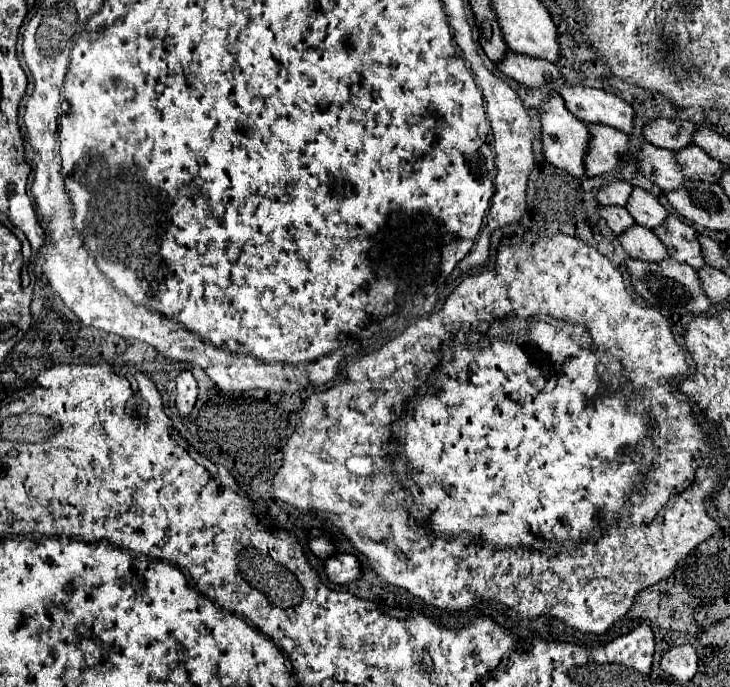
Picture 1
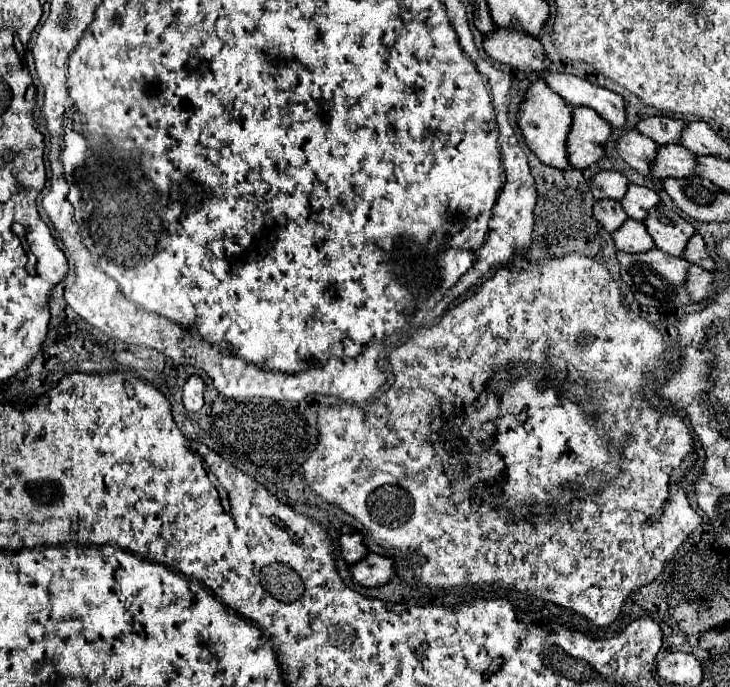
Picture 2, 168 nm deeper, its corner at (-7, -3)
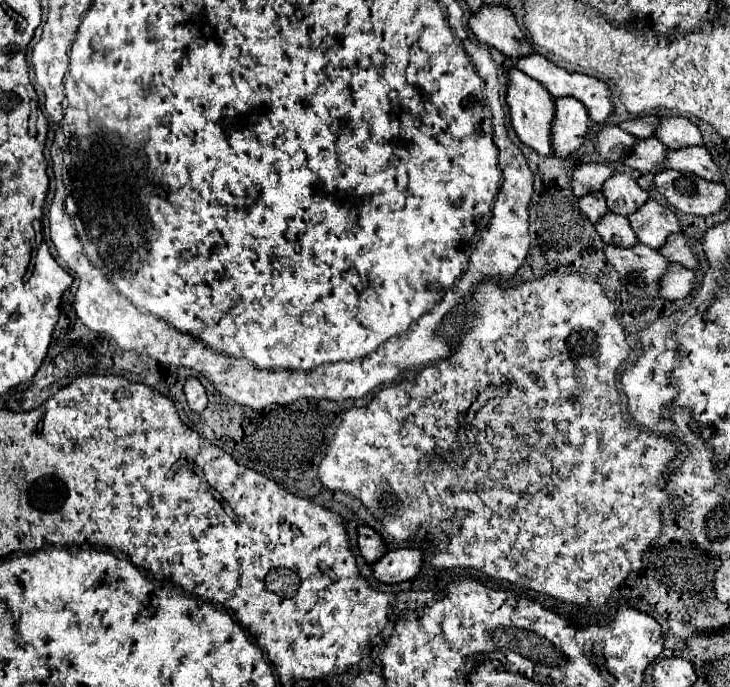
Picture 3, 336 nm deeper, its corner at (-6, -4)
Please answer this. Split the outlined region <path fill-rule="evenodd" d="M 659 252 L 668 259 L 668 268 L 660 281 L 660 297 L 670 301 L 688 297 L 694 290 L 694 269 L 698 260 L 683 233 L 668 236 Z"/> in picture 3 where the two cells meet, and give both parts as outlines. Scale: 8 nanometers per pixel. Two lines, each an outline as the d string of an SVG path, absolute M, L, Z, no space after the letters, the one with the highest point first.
M683 233L668 236L665 244L659 248L659 252L668 261L676 262L691 270L697 269L697 257L690 247L689 240Z
M668 261L668 268L660 281L660 297L670 301L688 297L694 290L694 270Z

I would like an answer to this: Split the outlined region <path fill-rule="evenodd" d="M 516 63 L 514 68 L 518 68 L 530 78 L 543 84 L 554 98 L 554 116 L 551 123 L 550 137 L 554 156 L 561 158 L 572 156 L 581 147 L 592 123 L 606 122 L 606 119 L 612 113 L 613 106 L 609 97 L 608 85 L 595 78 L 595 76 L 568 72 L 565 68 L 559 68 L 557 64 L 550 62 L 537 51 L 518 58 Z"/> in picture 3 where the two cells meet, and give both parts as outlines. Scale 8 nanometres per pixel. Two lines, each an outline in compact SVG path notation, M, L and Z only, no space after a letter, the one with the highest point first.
M537 51L518 58L516 63L514 68L518 68L518 70L527 74L530 78L543 84L547 91L551 93L552 98L561 98L562 96L577 98L579 102L585 105L592 123L606 122L606 119L612 113L613 106L609 97L609 87L605 82L595 78L595 76L587 76L587 74L580 74L579 72L568 72L565 68L559 68L557 64L554 64L552 61L550 62L544 55L537 53Z
M554 98L554 116L551 123L551 145L554 156L572 156L581 147L592 125L587 109L577 98Z

